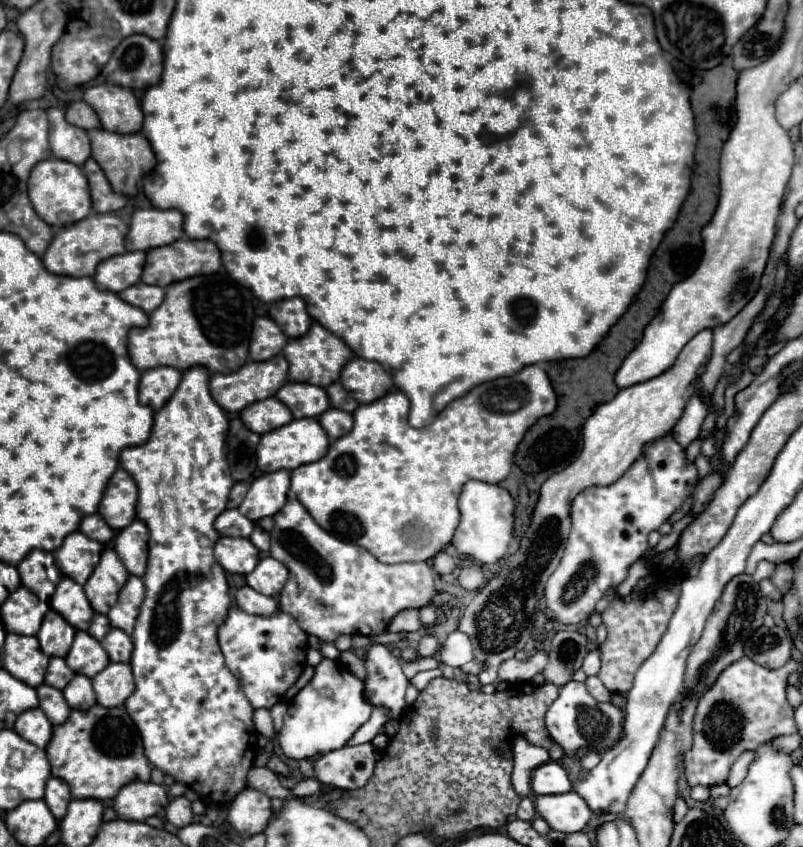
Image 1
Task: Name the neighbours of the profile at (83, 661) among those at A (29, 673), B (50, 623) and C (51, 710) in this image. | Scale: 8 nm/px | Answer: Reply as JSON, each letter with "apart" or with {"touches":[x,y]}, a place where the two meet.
{"A":"apart","B":{"touches":[71,645]},"C":"apart"}

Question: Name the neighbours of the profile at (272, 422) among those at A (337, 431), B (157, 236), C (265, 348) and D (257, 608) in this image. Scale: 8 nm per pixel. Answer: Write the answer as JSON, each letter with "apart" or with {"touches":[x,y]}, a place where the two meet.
{"A":"apart","B":"apart","C":"apart","D":"apart"}

